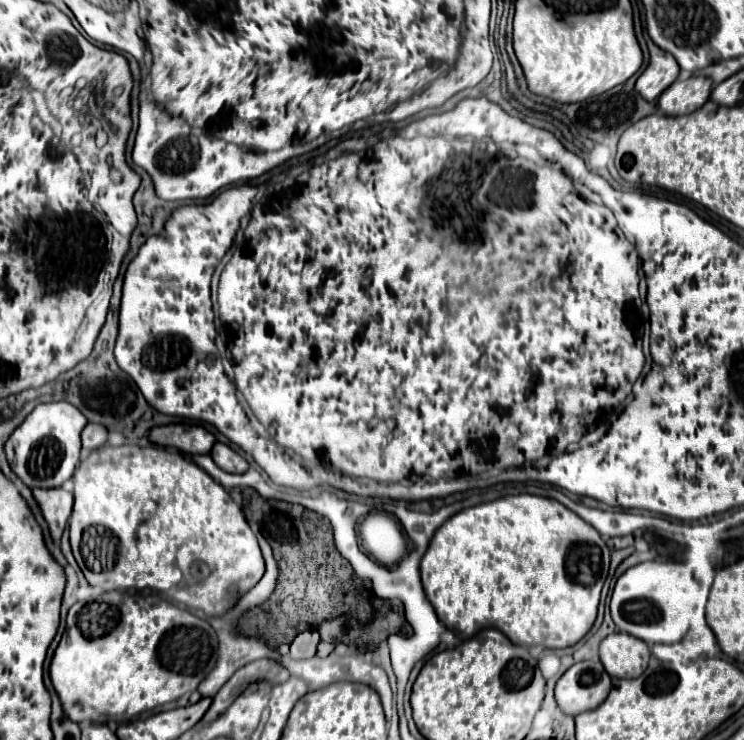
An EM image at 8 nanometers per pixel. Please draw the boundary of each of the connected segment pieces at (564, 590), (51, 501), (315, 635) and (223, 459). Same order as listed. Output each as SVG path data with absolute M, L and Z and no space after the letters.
M521 493L521 495L505 495L505 497L499 497L489 503L467 507L467 509L455 513L453 517L449 517L435 531L433 539L429 541L429 547L421 559L421 579L423 579L425 595L427 595L429 603L435 607L439 621L449 631L453 631L459 639L471 639L479 629L493 627L493 629L499 629L501 633L505 633L515 645L523 645L523 647L541 645L547 649L563 649L563 647L575 645L593 627L593 621L597 617L599 595L601 595L601 589L603 589L603 583L605 583L607 571L609 571L609 561L611 561L609 547L605 545L601 535L591 525L585 525L585 521L581 521L581 517L577 517L573 511L565 509L559 501Z
M33 489L33 497L41 507L41 513L49 525L49 533L53 541L57 543L71 515L73 495L65 489Z
M317 629L299 633L299 635L293 639L293 643L291 643L289 657L293 657L293 659L309 659L309 657L313 657L319 641L321 641L321 637L319 637L319 631L317 631Z
M215 443L215 447L211 449L211 457L223 471L229 473L245 473L249 469L249 463L225 443Z

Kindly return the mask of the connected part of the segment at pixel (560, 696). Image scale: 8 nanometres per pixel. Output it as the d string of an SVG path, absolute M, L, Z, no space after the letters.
M581 661L571 665L555 685L557 705L569 713L579 715L595 709L605 701L611 689L611 677L599 661Z

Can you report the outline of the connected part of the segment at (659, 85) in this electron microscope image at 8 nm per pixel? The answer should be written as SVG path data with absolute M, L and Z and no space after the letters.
M653 41L647 43L649 45L649 65L647 69L641 73L641 77L635 83L635 89L641 93L641 97L645 97L647 101L657 101L657 97L671 85L677 81L679 77L679 65L675 61L675 57L663 49L659 49Z

